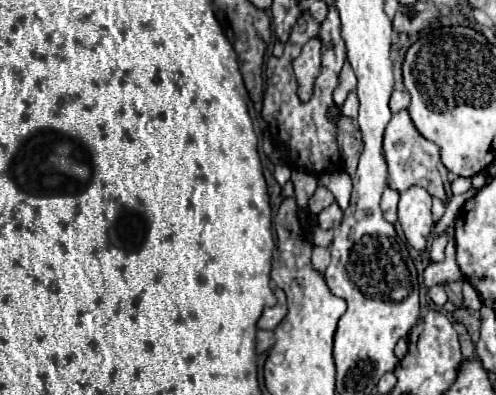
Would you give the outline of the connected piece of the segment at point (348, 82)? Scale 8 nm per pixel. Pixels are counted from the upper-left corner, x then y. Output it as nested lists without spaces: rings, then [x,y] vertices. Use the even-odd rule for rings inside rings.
[[[344,64],[342,70],[340,70],[338,86],[336,86],[336,90],[334,90],[334,102],[336,102],[338,106],[342,106],[344,100],[346,100],[346,96],[348,96],[352,90],[356,90],[356,86],[357,77],[354,76],[352,66],[350,66],[350,64]]]

